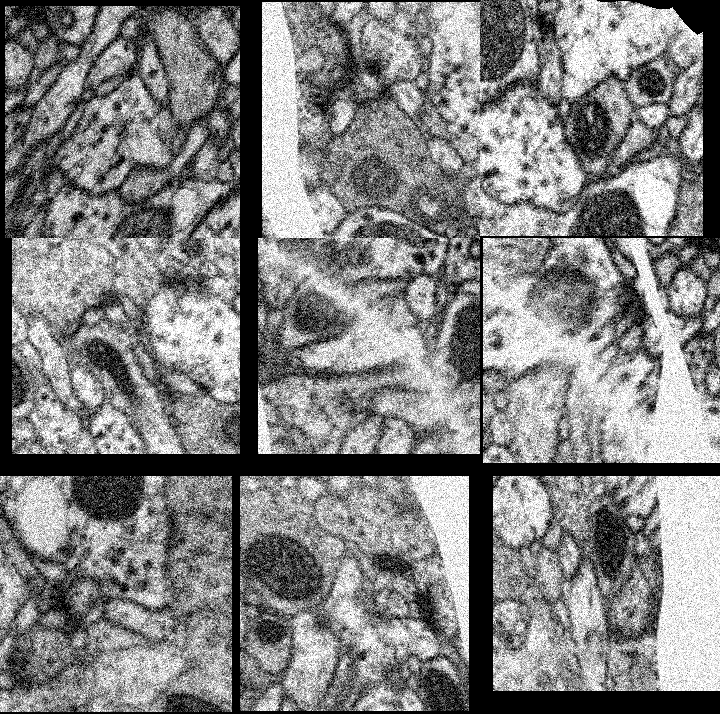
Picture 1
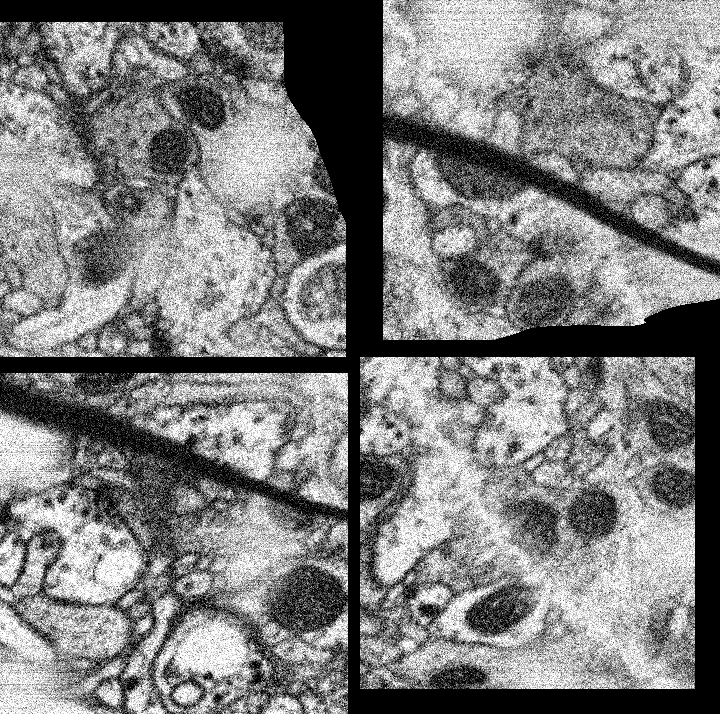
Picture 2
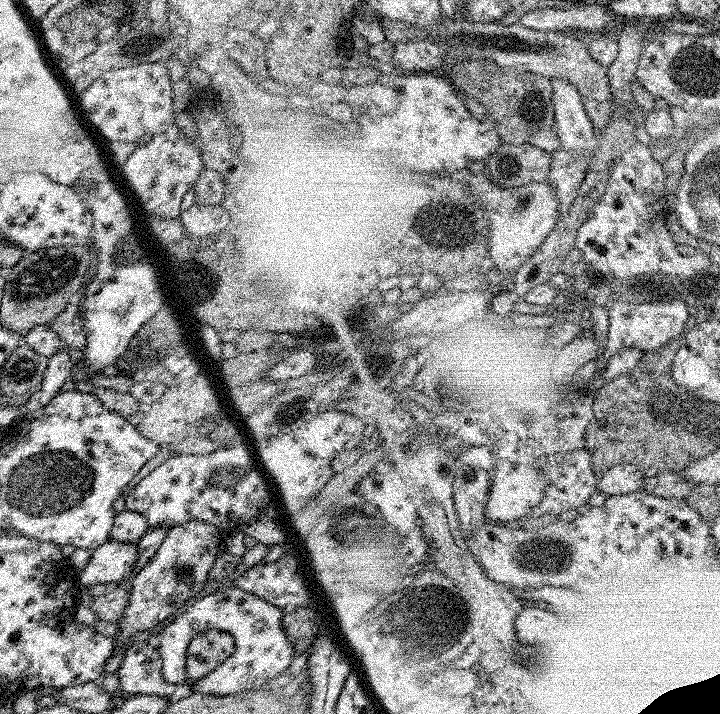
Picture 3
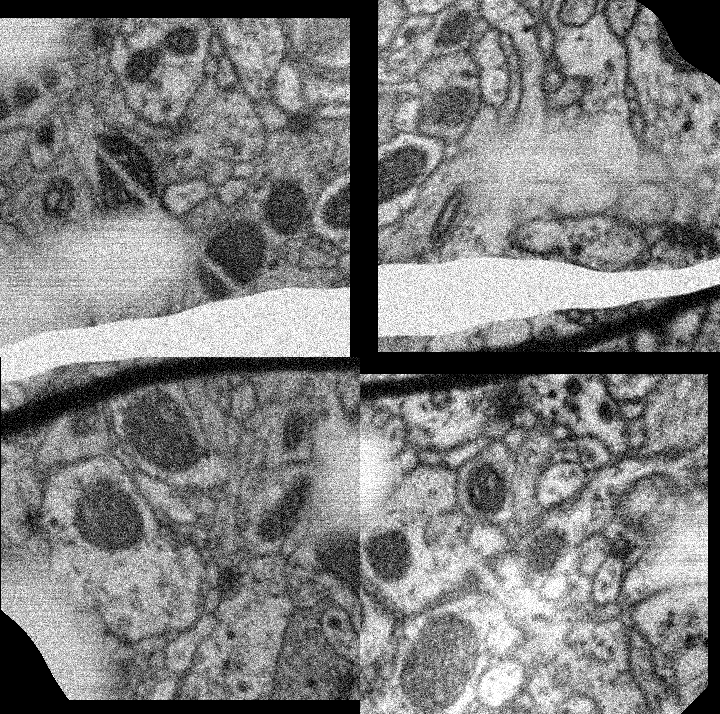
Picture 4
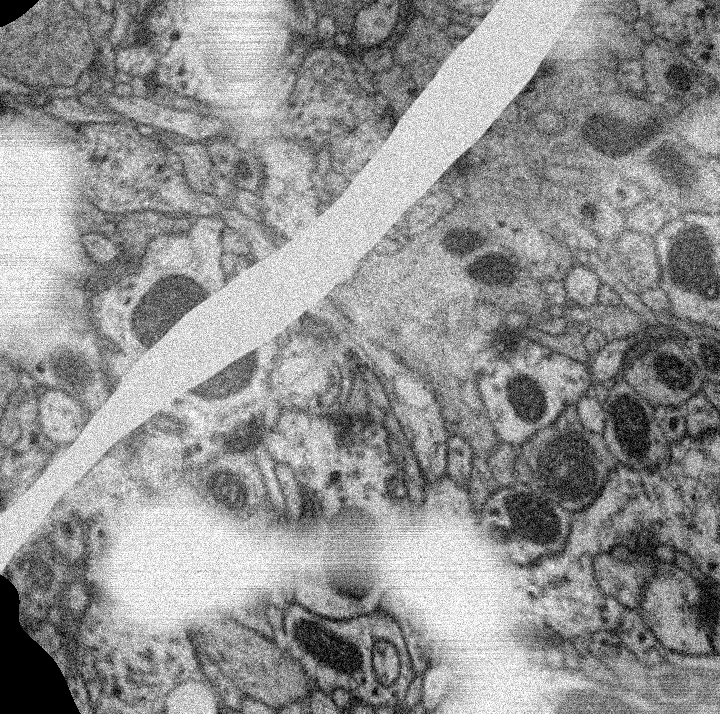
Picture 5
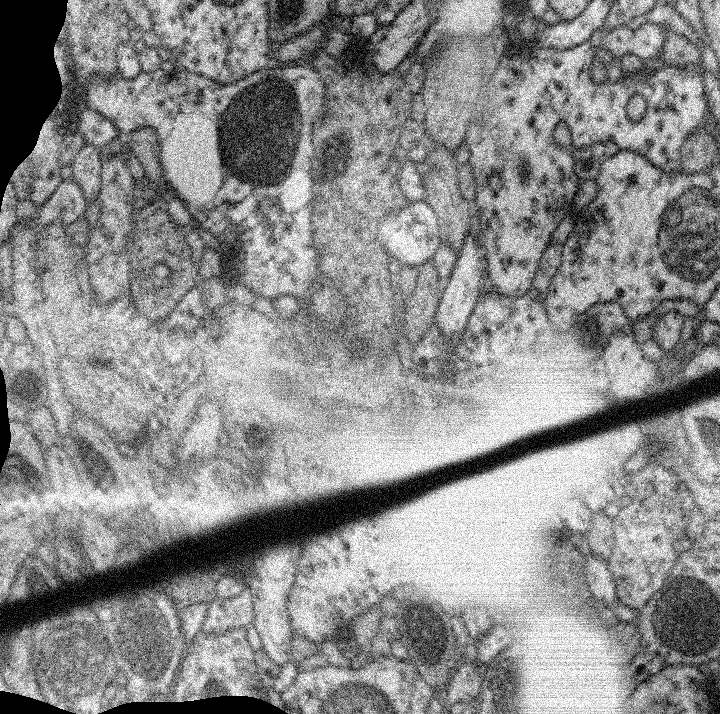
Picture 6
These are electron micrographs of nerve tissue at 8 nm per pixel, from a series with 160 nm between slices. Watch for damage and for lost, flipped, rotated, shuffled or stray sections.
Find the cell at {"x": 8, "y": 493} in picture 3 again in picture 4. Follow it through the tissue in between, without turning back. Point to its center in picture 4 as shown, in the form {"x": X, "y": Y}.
{"x": 595, "y": 53}

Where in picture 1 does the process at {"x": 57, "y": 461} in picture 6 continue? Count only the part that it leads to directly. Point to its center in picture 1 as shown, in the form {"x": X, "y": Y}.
{"x": 69, "y": 448}

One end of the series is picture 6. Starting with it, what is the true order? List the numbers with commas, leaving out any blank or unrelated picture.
6, 1, 3, 2, 4, 5

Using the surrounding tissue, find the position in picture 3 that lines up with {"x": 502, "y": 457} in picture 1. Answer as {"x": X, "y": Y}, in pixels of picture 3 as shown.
{"x": 193, "y": 375}

